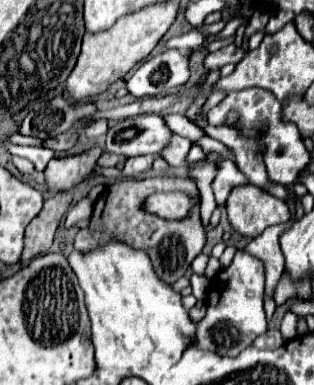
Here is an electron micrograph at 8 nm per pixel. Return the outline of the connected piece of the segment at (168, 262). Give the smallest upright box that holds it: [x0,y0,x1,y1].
[74,177,206,285]

